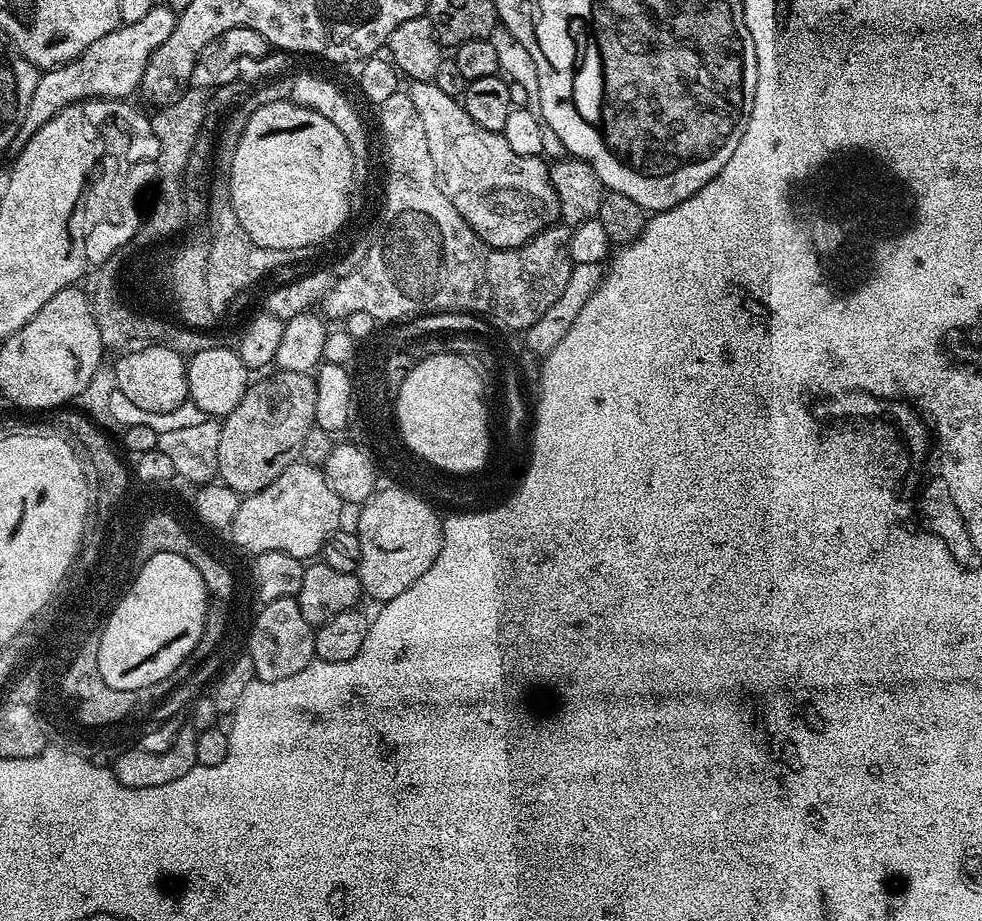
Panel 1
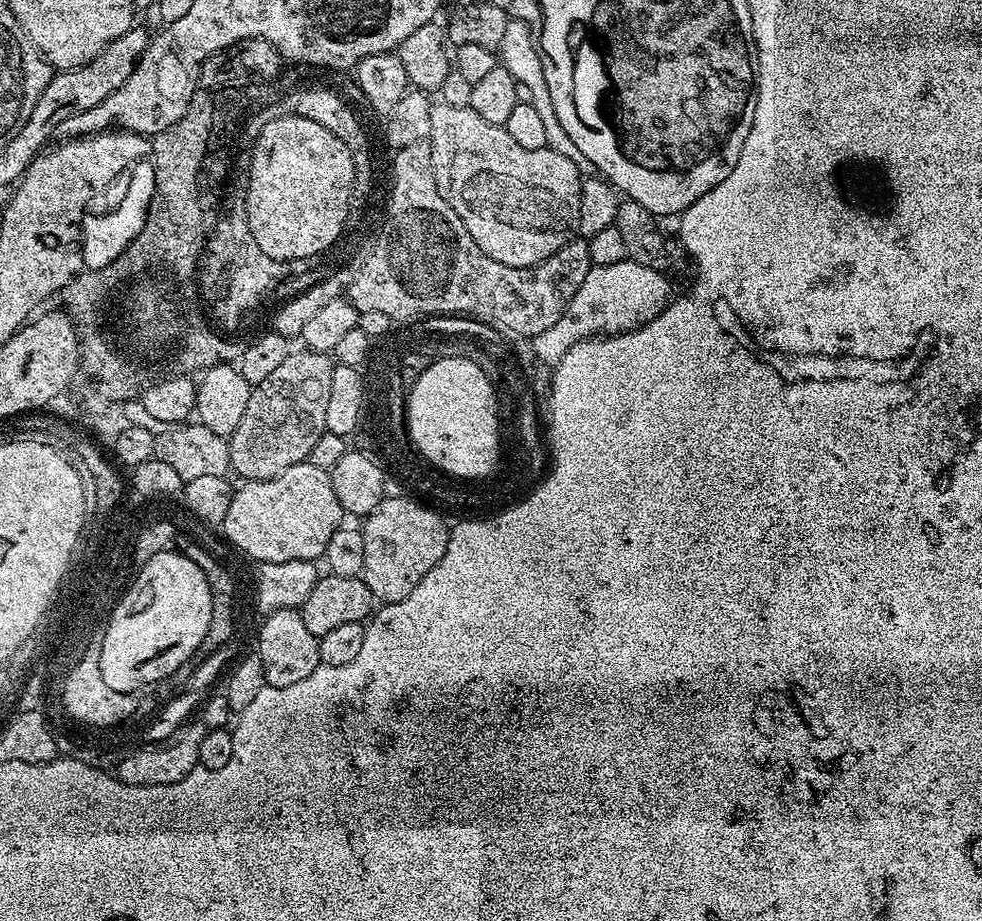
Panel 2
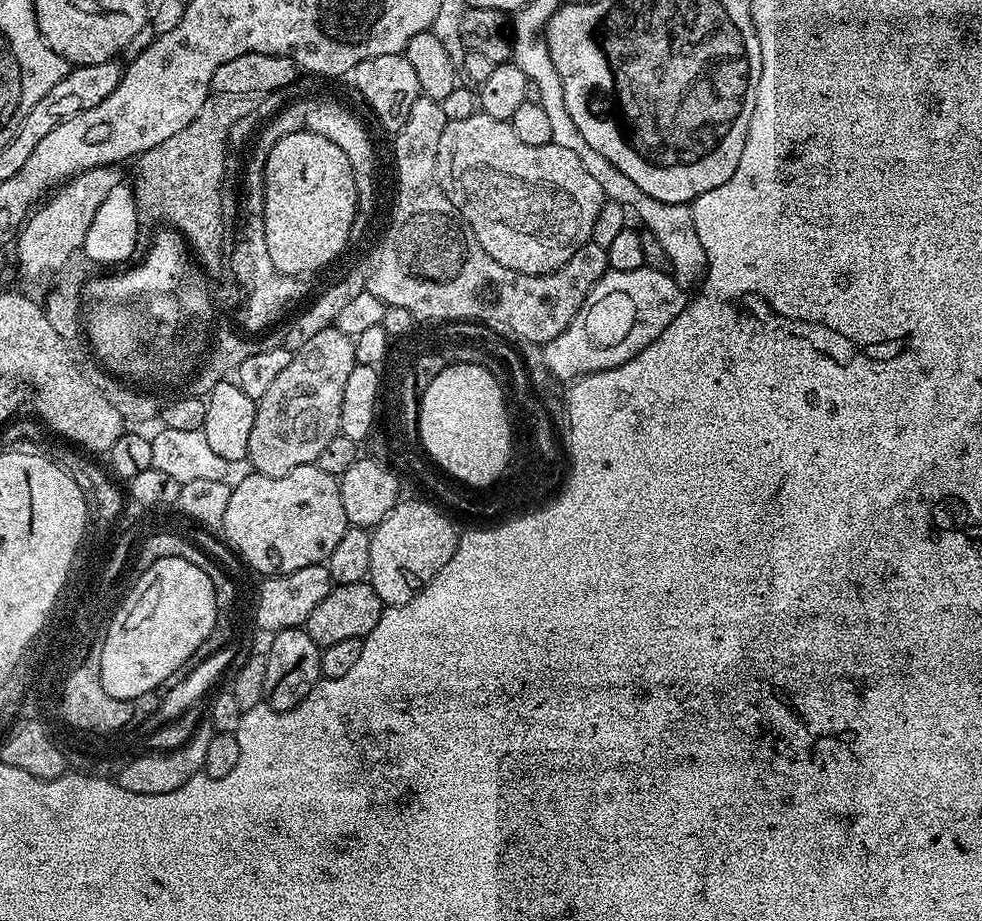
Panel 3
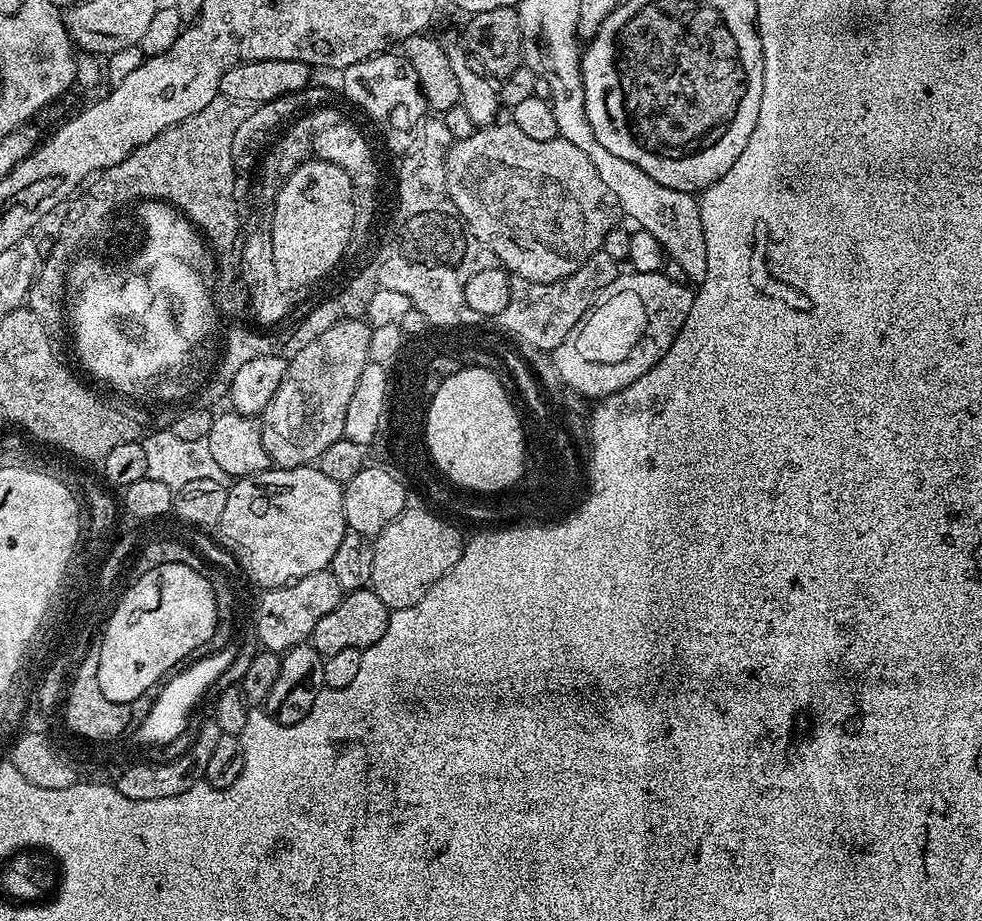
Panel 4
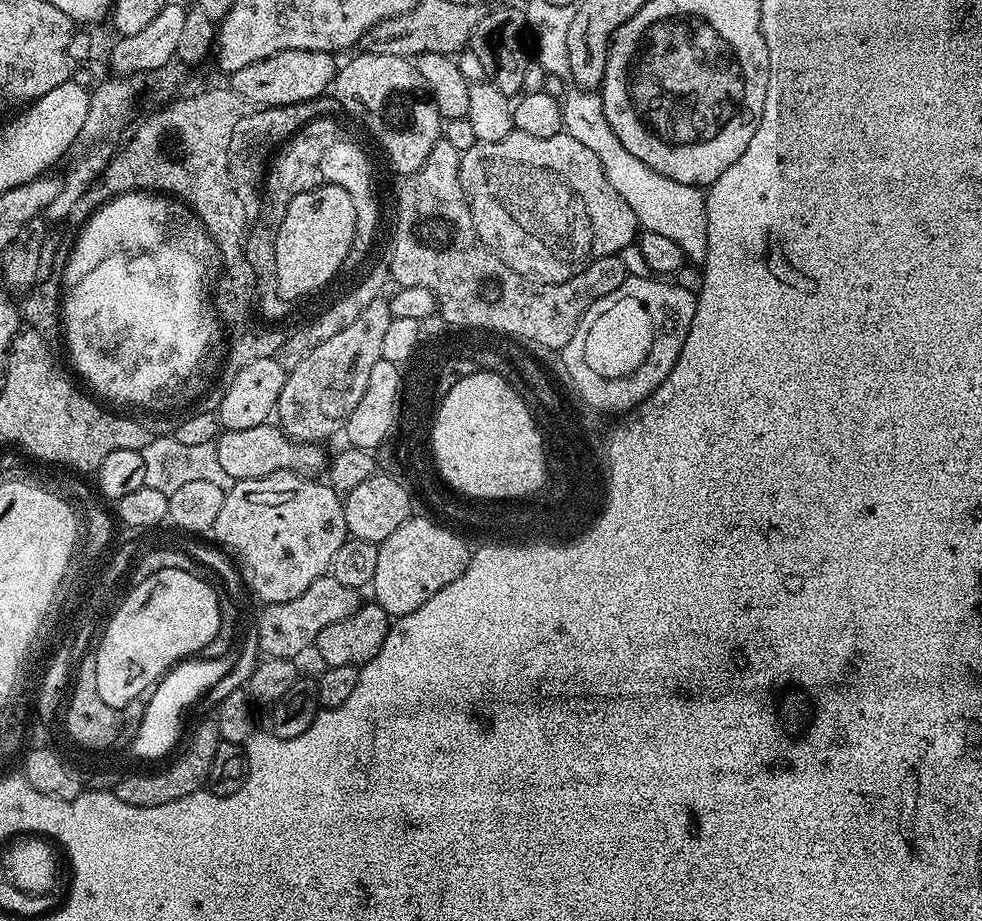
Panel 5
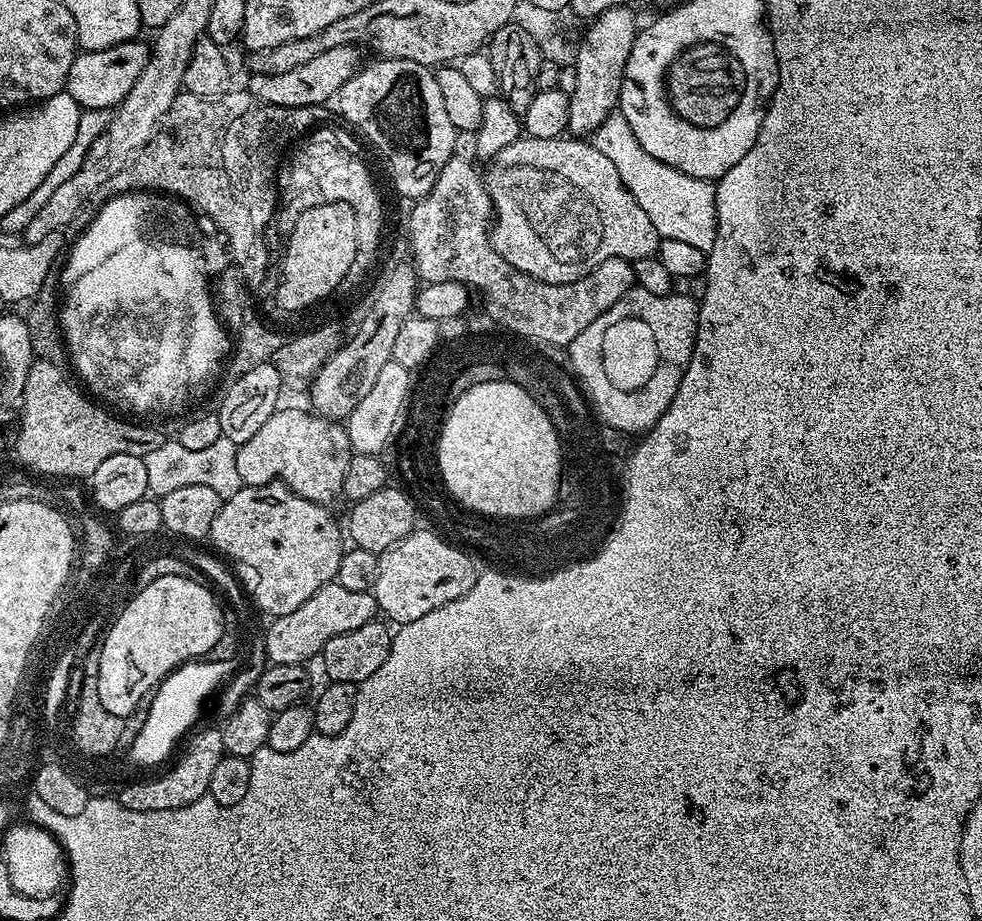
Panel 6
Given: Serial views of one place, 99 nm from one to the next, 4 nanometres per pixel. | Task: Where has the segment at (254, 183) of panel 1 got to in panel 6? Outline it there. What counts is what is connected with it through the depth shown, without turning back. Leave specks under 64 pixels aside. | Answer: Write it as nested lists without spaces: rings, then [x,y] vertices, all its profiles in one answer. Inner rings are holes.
[[[342,201],[314,205],[306,209],[287,235],[292,242],[290,260],[284,267],[283,300],[288,304],[310,302],[317,294],[337,282],[342,269],[356,260],[358,234],[355,232],[355,212]]]

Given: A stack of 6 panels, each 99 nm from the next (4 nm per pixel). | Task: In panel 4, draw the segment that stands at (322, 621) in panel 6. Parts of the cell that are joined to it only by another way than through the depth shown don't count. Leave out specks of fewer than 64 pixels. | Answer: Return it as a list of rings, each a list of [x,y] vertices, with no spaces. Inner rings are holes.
[[[331,570],[306,574],[294,583],[281,588],[269,588],[259,593],[260,601],[256,604],[256,636],[260,639],[259,647],[269,652],[286,653],[294,646],[311,641],[314,626],[319,620],[330,614],[338,602],[342,602],[345,591],[338,586]]]

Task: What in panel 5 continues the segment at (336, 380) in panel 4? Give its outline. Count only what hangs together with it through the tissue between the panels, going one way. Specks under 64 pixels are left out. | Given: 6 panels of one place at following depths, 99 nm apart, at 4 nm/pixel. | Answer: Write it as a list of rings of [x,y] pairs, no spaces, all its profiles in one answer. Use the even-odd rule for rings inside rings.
[[[387,299],[370,302],[346,330],[338,330],[322,346],[314,346],[302,362],[291,365],[275,410],[275,415],[280,416],[279,427],[289,438],[305,444],[325,442],[347,425],[354,406],[366,394],[366,382],[370,382],[374,362],[381,360],[382,341],[392,319],[392,306]]]

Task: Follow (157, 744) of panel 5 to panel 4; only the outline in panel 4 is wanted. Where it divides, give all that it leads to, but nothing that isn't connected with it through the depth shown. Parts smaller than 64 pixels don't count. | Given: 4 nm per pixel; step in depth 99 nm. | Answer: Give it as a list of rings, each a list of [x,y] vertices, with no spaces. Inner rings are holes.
[[[232,646],[221,648],[208,657],[202,657],[200,660],[192,660],[187,666],[181,667],[179,671],[169,675],[167,679],[163,681],[163,688],[160,695],[138,729],[138,736],[140,736],[142,743],[168,744],[171,740],[176,740],[183,734],[184,727],[188,724],[188,715],[195,710],[196,703],[198,703],[212,687],[215,689],[217,685],[223,681],[223,671],[226,670],[227,667],[237,663],[238,658],[236,658],[234,649],[235,647]]]

